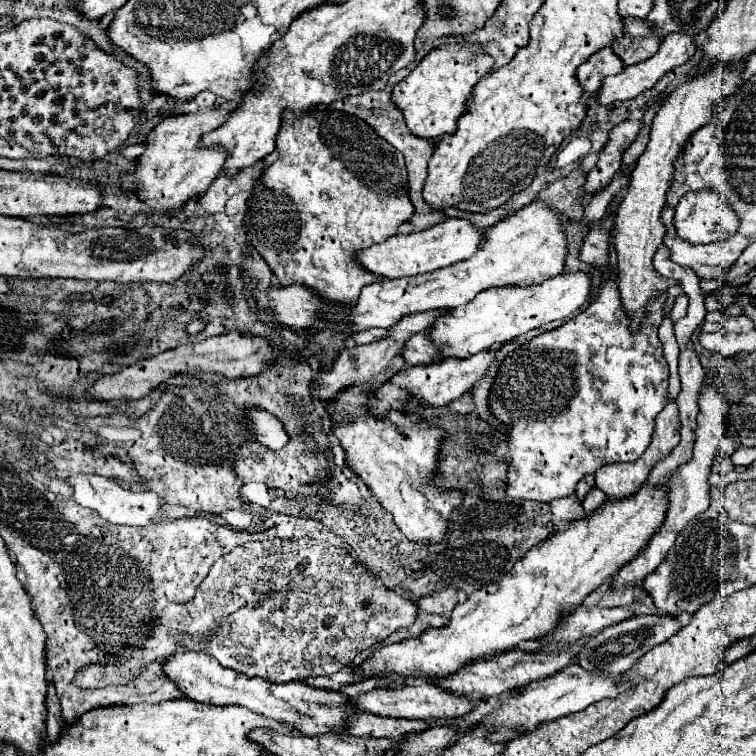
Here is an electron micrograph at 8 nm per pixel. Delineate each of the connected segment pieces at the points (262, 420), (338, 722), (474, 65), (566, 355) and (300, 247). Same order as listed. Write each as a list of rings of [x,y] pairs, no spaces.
[[[250,409],[248,417],[254,421],[254,437],[262,445],[266,445],[272,451],[282,449],[288,443],[288,433],[284,431],[284,425],[278,417],[270,415],[268,411]]]
[[[178,649],[172,657],[168,657],[164,661],[164,673],[182,689],[186,697],[194,701],[210,705],[242,705],[264,717],[290,723],[306,737],[320,737],[326,733],[346,733],[350,717],[358,713],[354,703],[338,691],[316,689],[302,681],[288,681],[282,685],[274,685],[272,681],[262,681],[260,677],[246,677],[242,673],[234,673],[234,669],[218,665],[214,657],[206,653],[194,653],[190,649]]]
[[[468,41],[442,45],[438,49],[432,49],[418,63],[418,67],[394,87],[392,101],[404,113],[406,125],[414,135],[438,139],[444,133],[454,133],[458,117],[466,113],[466,105],[474,85],[478,83],[478,79],[488,75],[492,67],[494,59],[482,49],[482,45],[474,45]]]
[[[606,279],[596,301],[576,315],[576,319],[520,345],[506,357],[490,391],[490,407],[510,427],[508,451],[512,461],[506,493],[512,499],[550,503],[556,497],[568,497],[586,473],[594,473],[598,467],[616,461],[636,461],[646,451],[654,431],[654,419],[668,395],[668,365],[658,339],[664,299],[666,293],[658,301],[650,301],[642,331],[630,333],[630,319],[622,309],[618,287]]]
[[[330,107],[314,109],[304,117],[286,111],[276,147],[280,157],[266,167],[264,177],[248,199],[244,227],[252,233],[250,243],[266,259],[282,287],[300,283],[312,289],[324,303],[354,309],[362,287],[386,281],[386,277],[366,271],[356,261],[356,253],[396,235],[398,227],[414,215],[404,155],[358,117]]]

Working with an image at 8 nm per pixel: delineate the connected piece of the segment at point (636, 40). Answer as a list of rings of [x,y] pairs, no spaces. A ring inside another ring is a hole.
[[[626,17],[624,19],[624,35],[612,41],[614,53],[624,61],[624,65],[634,65],[648,59],[654,51],[658,51],[662,37],[644,23],[644,19]]]

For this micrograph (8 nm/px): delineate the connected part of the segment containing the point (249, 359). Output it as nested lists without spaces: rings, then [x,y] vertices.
[[[228,333],[210,337],[200,343],[188,343],[180,345],[176,349],[168,349],[156,357],[148,357],[144,361],[138,361],[118,373],[104,375],[96,381],[96,385],[90,389],[92,399],[140,399],[146,397],[154,387],[164,383],[174,373],[192,373],[192,367],[198,367],[194,373],[222,373],[226,379],[236,377],[250,377],[264,369],[264,365],[274,357],[268,347],[268,339],[264,337],[252,337],[252,335],[240,335],[240,333]]]

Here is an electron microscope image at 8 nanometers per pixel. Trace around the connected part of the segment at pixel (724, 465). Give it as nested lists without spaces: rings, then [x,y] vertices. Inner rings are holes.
[[[718,453],[716,459],[714,459],[714,465],[712,465],[712,471],[714,473],[720,473],[720,475],[726,475],[726,473],[734,471],[734,463],[732,463],[732,459],[728,455]]]

